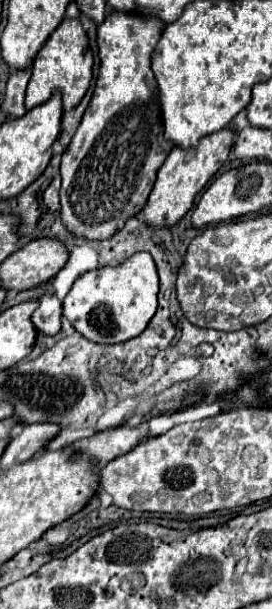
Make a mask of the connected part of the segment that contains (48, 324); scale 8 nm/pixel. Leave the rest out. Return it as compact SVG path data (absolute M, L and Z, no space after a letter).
M43 293L39 307L31 315L31 323L45 335L57 335L61 331L61 301L55 293Z

